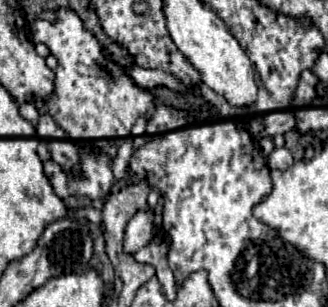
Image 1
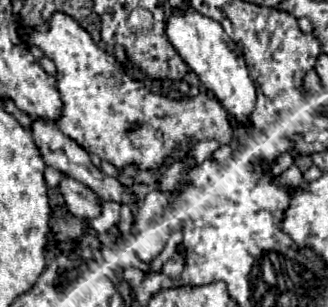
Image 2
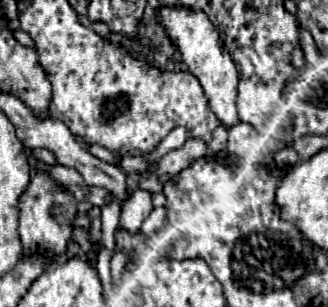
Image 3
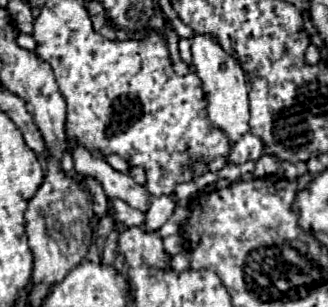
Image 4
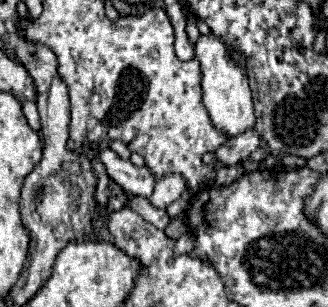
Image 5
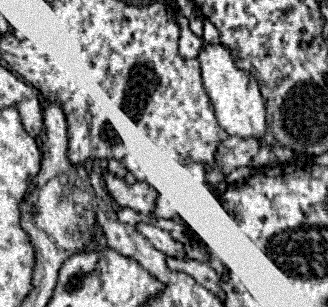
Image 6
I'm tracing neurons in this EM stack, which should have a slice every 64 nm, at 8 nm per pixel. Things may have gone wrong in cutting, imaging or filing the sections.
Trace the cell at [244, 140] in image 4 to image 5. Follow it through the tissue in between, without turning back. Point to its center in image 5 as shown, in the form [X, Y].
[232, 153]

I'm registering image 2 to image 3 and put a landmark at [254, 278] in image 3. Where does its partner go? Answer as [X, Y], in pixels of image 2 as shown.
[277, 295]

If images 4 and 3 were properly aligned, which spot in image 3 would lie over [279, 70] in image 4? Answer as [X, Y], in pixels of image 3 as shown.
[267, 62]

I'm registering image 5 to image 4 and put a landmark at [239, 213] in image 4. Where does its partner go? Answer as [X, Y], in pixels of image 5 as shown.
[237, 204]

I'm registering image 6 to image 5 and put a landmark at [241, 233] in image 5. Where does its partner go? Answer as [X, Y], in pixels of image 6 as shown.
[256, 228]

